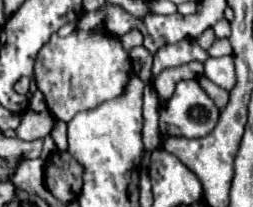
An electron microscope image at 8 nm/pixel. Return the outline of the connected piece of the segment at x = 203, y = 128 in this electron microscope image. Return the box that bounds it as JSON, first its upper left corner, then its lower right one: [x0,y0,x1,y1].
[159,80,219,138]

